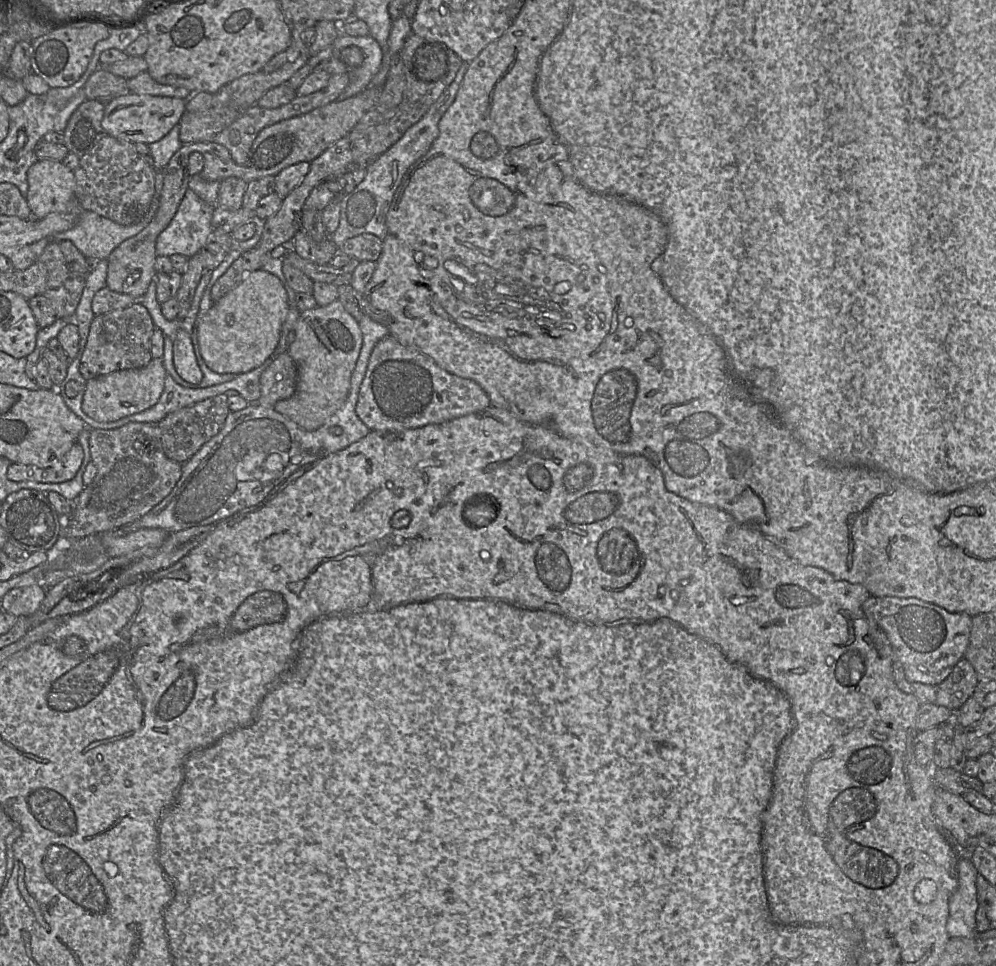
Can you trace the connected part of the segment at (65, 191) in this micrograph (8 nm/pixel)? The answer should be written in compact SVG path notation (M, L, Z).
M37 160L27 171L26 201L37 219L50 213L79 212L74 172L60 161Z

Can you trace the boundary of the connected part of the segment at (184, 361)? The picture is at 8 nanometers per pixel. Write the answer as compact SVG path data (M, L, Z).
M179 329L173 341L173 362L179 376L195 384L202 380L203 374L197 363L191 335Z

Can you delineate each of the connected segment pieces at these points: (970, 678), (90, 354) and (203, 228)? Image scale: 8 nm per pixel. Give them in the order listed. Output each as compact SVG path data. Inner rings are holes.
M963 657L951 673L939 684L927 685L908 682L902 665L893 661L892 674L896 686L904 693L916 697L919 704L935 704L956 712L972 696L978 676L972 665Z
M134 302L122 310L95 316L79 365L84 379L90 380L118 370L146 366L153 358L151 336L155 327L150 313L140 302Z
M188 188L172 221L157 237L155 246L157 256L170 257L174 254L180 254L190 258L198 253L211 239L211 220L214 209L214 206L204 202Z

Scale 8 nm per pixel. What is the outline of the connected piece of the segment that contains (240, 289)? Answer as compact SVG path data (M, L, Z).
M255 270L221 299L214 302L197 326L200 352L216 373L245 373L260 366L277 347L288 313L288 296L280 279Z

